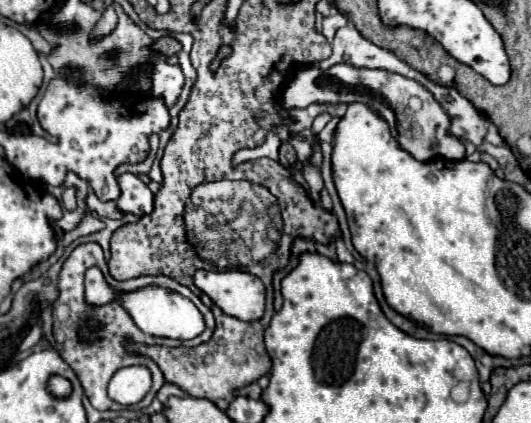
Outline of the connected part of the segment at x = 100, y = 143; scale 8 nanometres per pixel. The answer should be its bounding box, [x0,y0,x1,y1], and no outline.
[38,77,170,201]

